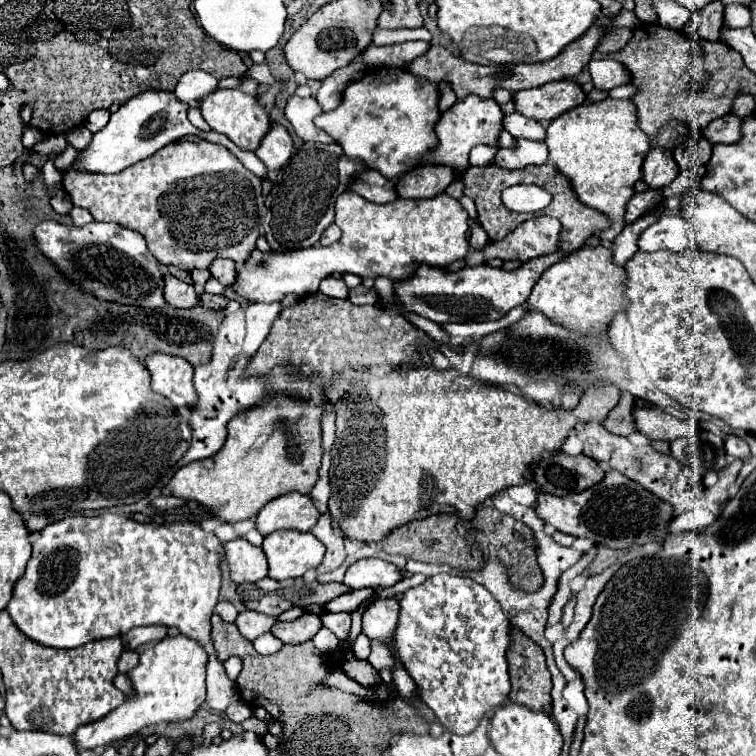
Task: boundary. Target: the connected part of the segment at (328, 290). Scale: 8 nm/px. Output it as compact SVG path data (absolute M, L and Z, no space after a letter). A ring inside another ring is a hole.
M327 276L321 280L321 286L319 286L319 292L331 296L331 298L341 298L341 300L347 300L349 296L349 288L343 280L339 278L333 278L333 276Z

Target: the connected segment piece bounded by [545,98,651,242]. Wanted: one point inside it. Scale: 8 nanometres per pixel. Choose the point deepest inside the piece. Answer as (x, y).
(599, 147)

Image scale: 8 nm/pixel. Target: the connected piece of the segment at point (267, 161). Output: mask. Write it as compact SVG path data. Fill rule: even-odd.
M271 122L269 132L267 132L267 136L263 136L255 154L267 166L267 170L271 174L275 174L289 160L291 150L293 150L293 140L291 140L287 128L277 122Z

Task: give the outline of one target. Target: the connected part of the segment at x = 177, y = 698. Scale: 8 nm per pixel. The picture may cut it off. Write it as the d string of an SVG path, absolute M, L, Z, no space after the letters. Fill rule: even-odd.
M183 634L175 638L163 638L155 646L147 648L141 654L139 666L129 672L129 678L133 680L137 692L135 700L127 698L125 704L117 708L117 712L111 712L109 716L97 720L95 724L85 724L83 728L77 728L73 736L75 748L81 752L109 746L117 740L137 734L139 730L151 724L191 718L195 710L205 702L205 664L207 654L203 652L203 648L199 648L195 640Z

